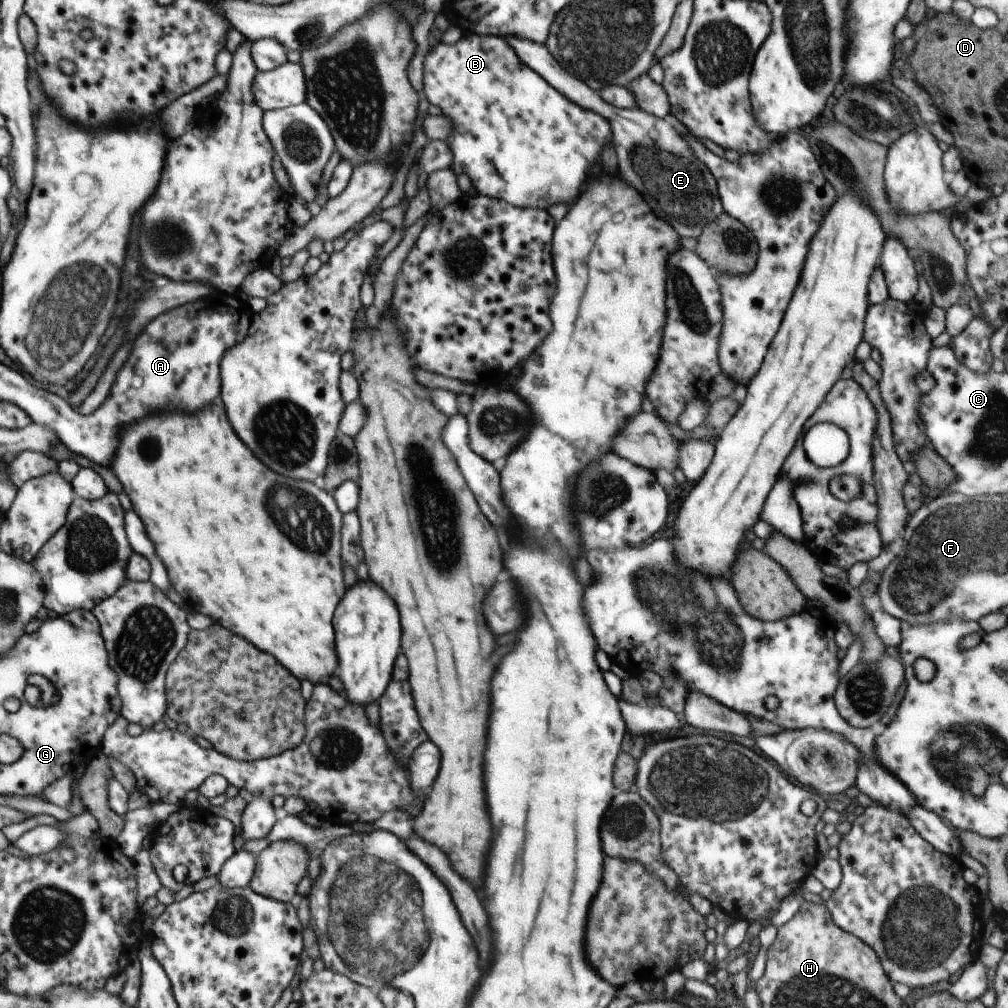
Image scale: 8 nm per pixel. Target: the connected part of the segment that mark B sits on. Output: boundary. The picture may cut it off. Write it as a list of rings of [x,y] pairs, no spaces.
[[[470,34],[464,35],[454,46],[438,44],[424,60],[423,86],[424,94],[426,94],[429,103],[441,108],[442,114],[451,118],[453,131],[446,141],[451,148],[453,156],[452,172],[456,176],[460,173],[466,173],[471,178],[473,186],[480,192],[480,195],[502,199],[520,208],[538,207],[547,210],[550,206],[560,204],[560,202],[570,205],[572,200],[578,198],[580,188],[588,180],[588,166],[594,162],[592,158],[598,156],[600,150],[606,144],[609,144],[609,141],[610,144],[613,144],[613,134],[610,132],[608,120],[599,114],[582,108],[576,103],[570,102],[566,96],[556,92],[556,89],[552,88],[552,85],[548,84],[548,81],[544,80],[543,76],[534,72],[520,60],[520,57],[514,52],[514,49],[504,37],[497,37],[496,35],[479,37],[478,35]]]

